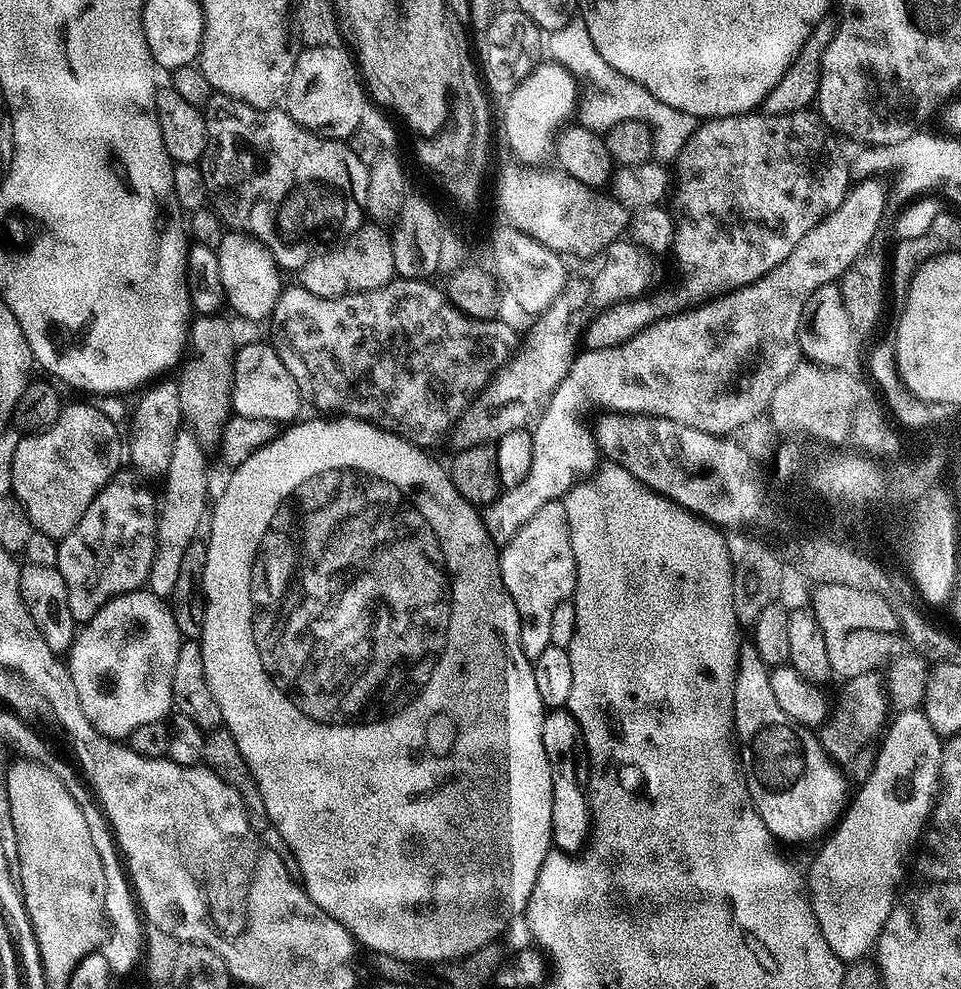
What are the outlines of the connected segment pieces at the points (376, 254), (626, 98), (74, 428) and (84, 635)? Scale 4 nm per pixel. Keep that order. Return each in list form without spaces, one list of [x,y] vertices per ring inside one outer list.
[[[365,222],[360,225],[359,230],[353,232],[337,248],[332,248],[329,252],[317,251],[308,259],[305,264],[298,269],[299,287],[310,290],[310,294],[319,296],[349,296],[351,292],[369,292],[375,288],[386,286],[396,276],[394,270],[394,250],[392,249],[392,238],[387,231],[384,232],[379,223]]]
[[[573,22],[562,26],[562,30],[547,33],[546,52],[551,63],[560,64],[567,70],[578,85],[578,123],[592,132],[601,134],[609,132],[618,122],[637,120],[656,130],[667,116],[670,109],[658,102],[646,86],[638,86],[626,74],[618,74],[598,50],[594,50],[594,42],[590,42],[590,30],[586,30],[583,22]]]
[[[65,403],[57,420],[48,428],[21,435],[18,450],[14,450],[12,492],[22,502],[22,506],[26,506],[26,514],[30,514],[33,529],[58,542],[70,534],[78,522],[82,522],[86,506],[90,506],[97,494],[121,471],[120,456],[122,460],[122,436],[120,440],[115,422],[102,409],[92,404]]]
[[[149,590],[116,596],[77,631],[66,663],[86,718],[103,736],[123,741],[138,726],[161,722],[173,711],[174,662],[181,643],[169,601]]]

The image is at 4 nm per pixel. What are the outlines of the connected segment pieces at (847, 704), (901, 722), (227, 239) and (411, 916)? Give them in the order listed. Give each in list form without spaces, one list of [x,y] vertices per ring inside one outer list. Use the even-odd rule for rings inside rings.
[[[879,671],[858,674],[844,680],[842,686],[844,689],[837,694],[836,704],[834,700],[827,720],[818,729],[818,735],[820,744],[833,760],[851,762],[872,744],[870,742],[876,735],[877,739],[885,731],[890,720],[890,701]]]
[[[920,708],[896,712],[883,733],[883,740],[875,753],[876,762],[870,778],[856,788],[857,792],[855,789],[840,823],[819,845],[820,853],[812,860],[812,909],[825,933],[844,932],[842,956],[848,962],[865,959],[875,949],[882,934],[882,926],[886,926],[886,918],[890,918],[890,910],[897,902],[904,863],[908,855],[909,860],[913,855],[912,847],[919,845],[925,835],[932,805],[936,802],[941,785],[942,737],[936,733],[934,726],[930,726],[926,714]]]
[[[225,231],[220,245],[215,248],[218,274],[222,274],[222,290],[227,307],[233,308],[244,320],[264,320],[271,317],[282,291],[282,269],[270,250],[246,232]]]
[[[341,416],[341,417],[339,417],[339,418],[316,418],[316,419],[320,419],[320,420],[304,420],[304,419],[301,419],[301,420],[300,420],[300,421],[299,421],[299,422],[296,422],[296,423],[293,423],[293,424],[292,424],[292,425],[291,425],[291,426],[288,426],[288,427],[285,427],[285,428],[284,428],[284,429],[283,429],[283,431],[281,431],[281,433],[280,433],[280,435],[279,435],[279,436],[277,436],[277,437],[276,437],[276,439],[274,439],[274,440],[271,440],[271,441],[270,441],[270,443],[269,443],[269,444],[267,444],[267,445],[266,445],[266,446],[262,446],[262,450],[258,450],[258,451],[257,451],[257,452],[255,452],[255,453],[254,453],[254,454],[250,454],[250,455],[249,455],[249,456],[248,456],[248,457],[247,457],[247,458],[246,458],[246,462],[242,462],[242,463],[241,463],[241,464],[240,464],[240,465],[239,465],[239,466],[238,466],[238,467],[236,467],[236,468],[234,468],[234,469],[231,469],[231,472],[230,472],[230,475],[232,475],[232,477],[230,477],[230,478],[229,478],[229,480],[228,480],[228,485],[226,485],[226,486],[225,486],[225,488],[224,488],[224,493],[222,493],[222,494],[221,494],[221,496],[220,496],[220,501],[218,501],[218,502],[217,502],[217,504],[216,504],[216,509],[214,509],[214,507],[213,507],[213,508],[212,508],[212,509],[211,509],[211,512],[210,512],[210,522],[211,522],[211,518],[212,518],[212,529],[210,529],[210,530],[209,530],[209,532],[208,532],[208,536],[207,536],[207,535],[206,535],[206,543],[207,543],[207,545],[208,545],[208,553],[207,553],[207,554],[206,554],[206,570],[205,570],[205,571],[204,571],[204,582],[203,582],[203,585],[202,585],[202,587],[203,587],[203,589],[204,589],[204,629],[203,629],[203,630],[202,630],[202,634],[201,634],[201,635],[200,635],[200,636],[199,636],[199,638],[198,638],[198,639],[199,639],[199,641],[200,641],[200,649],[201,649],[201,650],[202,650],[202,666],[206,666],[206,682],[210,682],[210,694],[214,694],[214,702],[218,702],[218,710],[222,710],[222,718],[223,718],[223,719],[224,719],[224,722],[223,722],[223,727],[225,727],[225,728],[227,728],[227,729],[228,729],[228,732],[229,732],[229,733],[230,733],[230,734],[234,734],[234,742],[238,742],[238,750],[242,750],[242,758],[246,758],[246,766],[247,766],[247,767],[248,767],[248,769],[249,769],[249,770],[250,770],[250,774],[251,774],[251,775],[252,775],[252,780],[253,780],[253,781],[254,781],[254,783],[256,783],[256,785],[257,785],[257,786],[258,786],[258,794],[262,794],[262,803],[264,803],[264,805],[265,805],[265,806],[266,806],[266,814],[267,814],[267,815],[268,815],[268,822],[269,822],[269,825],[271,825],[271,827],[273,827],[273,828],[276,828],[276,829],[277,829],[277,830],[278,830],[278,834],[282,834],[282,842],[283,842],[283,843],[284,843],[284,846],[285,846],[285,849],[287,849],[287,851],[288,851],[288,852],[289,852],[289,853],[290,853],[290,852],[291,852],[291,851],[292,851],[292,856],[293,856],[293,858],[294,858],[294,859],[296,859],[296,868],[297,868],[297,869],[296,869],[296,868],[295,868],[295,871],[296,871],[296,872],[297,872],[297,873],[298,873],[298,880],[299,880],[299,883],[301,883],[301,884],[303,884],[303,886],[304,886],[304,890],[305,890],[305,892],[307,892],[307,894],[308,894],[308,897],[309,897],[309,898],[311,898],[311,899],[312,899],[312,901],[314,901],[314,902],[315,902],[315,903],[316,903],[316,904],[317,904],[317,906],[318,906],[318,907],[319,907],[319,908],[321,908],[321,909],[322,909],[322,910],[326,910],[326,914],[327,914],[327,915],[328,915],[328,916],[329,916],[329,917],[330,917],[330,918],[334,918],[334,919],[335,919],[335,920],[337,920],[337,921],[338,921],[338,922],[340,922],[340,923],[341,923],[341,924],[342,924],[342,926],[346,926],[346,930],[347,930],[347,931],[348,931],[348,933],[350,933],[350,935],[352,935],[352,939],[353,939],[353,940],[355,940],[355,941],[356,941],[356,943],[357,943],[357,945],[360,945],[360,946],[363,946],[363,947],[364,947],[364,944],[365,944],[365,946],[366,946],[366,947],[368,947],[368,948],[369,948],[369,950],[370,950],[370,952],[369,952],[369,953],[372,953],[372,954],[375,954],[375,953],[378,953],[378,952],[381,952],[381,953],[382,953],[382,954],[390,954],[390,955],[391,955],[391,956],[393,956],[393,957],[394,957],[394,958],[402,958],[402,959],[403,959],[403,960],[412,960],[412,961],[413,961],[413,962],[415,962],[415,963],[416,963],[416,964],[427,964],[427,965],[429,965],[429,966],[431,966],[431,965],[434,965],[434,964],[442,964],[442,963],[444,963],[444,961],[445,961],[445,960],[460,960],[460,959],[461,959],[461,958],[462,958],[462,957],[464,957],[464,956],[469,956],[469,955],[470,955],[470,954],[474,954],[474,950],[478,950],[478,949],[479,949],[479,948],[481,948],[481,947],[482,947],[482,946],[486,946],[486,945],[487,945],[487,944],[491,944],[491,943],[493,943],[493,942],[496,942],[496,941],[499,941],[499,940],[500,940],[500,939],[501,939],[501,937],[500,937],[500,935],[502,935],[502,934],[503,934],[503,932],[504,932],[504,931],[506,931],[506,930],[507,930],[507,928],[508,928],[508,923],[510,923],[510,922],[511,922],[511,920],[512,920],[512,919],[514,919],[514,918],[515,918],[515,916],[517,916],[517,917],[519,917],[519,916],[520,916],[520,915],[521,915],[521,913],[523,913],[523,911],[524,911],[524,908],[525,908],[525,906],[526,906],[526,905],[528,905],[528,899],[529,899],[529,898],[530,898],[530,894],[531,894],[531,893],[532,893],[532,891],[533,891],[533,890],[534,890],[534,882],[538,882],[538,870],[539,870],[539,869],[540,869],[540,867],[541,867],[541,866],[542,866],[542,862],[543,862],[543,861],[544,861],[544,859],[545,859],[545,858],[546,858],[546,854],[547,854],[547,853],[548,853],[548,852],[550,852],[550,851],[553,851],[553,848],[554,848],[554,845],[553,845],[553,843],[552,843],[552,823],[551,823],[551,822],[550,822],[550,798],[551,798],[551,797],[552,797],[552,787],[551,787],[551,786],[550,786],[550,762],[549,762],[549,761],[548,761],[548,759],[547,759],[547,758],[546,758],[546,746],[542,746],[542,722],[543,722],[543,721],[544,721],[544,714],[545,714],[545,711],[546,711],[546,709],[545,709],[545,706],[544,706],[544,703],[543,703],[543,702],[542,702],[542,697],[541,697],[541,696],[539,696],[539,695],[538,695],[538,686],[537,686],[537,685],[536,685],[536,684],[535,684],[535,683],[534,683],[534,670],[533,670],[533,669],[532,669],[532,666],[533,666],[533,661],[531,661],[531,660],[528,660],[528,659],[527,659],[527,658],[526,658],[526,654],[522,654],[522,642],[521,642],[521,641],[520,641],[520,615],[519,615],[519,614],[518,614],[518,610],[517,610],[517,609],[516,609],[516,607],[515,607],[515,606],[514,606],[514,598],[510,598],[510,594],[509,594],[509,593],[508,593],[508,591],[507,591],[507,590],[506,590],[506,586],[505,586],[505,585],[504,585],[504,583],[503,583],[503,582],[502,582],[502,574],[501,574],[501,573],[500,573],[500,558],[499,558],[499,555],[498,555],[498,548],[497,548],[497,545],[495,545],[495,544],[493,544],[493,543],[492,543],[492,539],[491,539],[491,538],[490,538],[490,534],[489,534],[489,533],[488,533],[488,531],[487,531],[487,530],[486,530],[486,526],[485,526],[485,525],[484,525],[484,517],[483,517],[483,515],[481,515],[481,513],[480,513],[480,512],[479,512],[479,511],[478,511],[478,508],[477,508],[477,505],[474,505],[474,504],[472,504],[472,503],[471,503],[471,502],[469,502],[469,500],[467,500],[467,499],[466,499],[466,498],[462,498],[462,494],[458,494],[458,490],[457,490],[457,489],[456,489],[456,487],[455,487],[455,486],[454,486],[454,482],[453,482],[453,481],[452,481],[452,478],[451,478],[451,475],[450,475],[450,472],[449,472],[449,469],[448,469],[448,468],[447,468],[447,467],[445,467],[445,465],[444,465],[444,468],[443,468],[443,466],[442,466],[442,465],[440,465],[440,464],[439,464],[439,462],[438,462],[438,461],[436,461],[436,460],[435,460],[435,458],[434,458],[434,457],[432,457],[432,456],[427,456],[427,454],[426,454],[426,453],[424,453],[424,452],[427,452],[427,451],[425,451],[425,449],[424,449],[424,448],[423,448],[423,447],[421,447],[421,445],[419,445],[419,444],[411,444],[411,442],[409,442],[409,441],[408,441],[408,440],[404,440],[404,439],[403,439],[403,438],[401,438],[401,437],[400,437],[400,436],[395,436],[395,434],[393,434],[393,432],[388,432],[388,431],[387,431],[387,430],[386,430],[386,429],[384,429],[384,428],[378,428],[378,427],[376,427],[376,425],[375,425],[375,424],[370,424],[370,423],[368,423],[368,421],[367,421],[367,420],[353,420],[353,419],[352,419],[352,417],[350,417],[350,416]]]

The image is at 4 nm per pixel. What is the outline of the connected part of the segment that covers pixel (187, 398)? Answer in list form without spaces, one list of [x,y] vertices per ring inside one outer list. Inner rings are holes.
[[[220,314],[197,315],[191,321],[188,329],[190,355],[179,369],[180,414],[187,431],[192,432],[204,446],[219,445],[224,428],[233,415],[232,362],[236,359],[238,340],[232,337],[232,328],[222,317]]]

